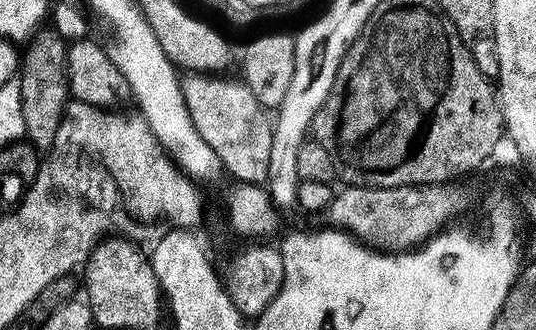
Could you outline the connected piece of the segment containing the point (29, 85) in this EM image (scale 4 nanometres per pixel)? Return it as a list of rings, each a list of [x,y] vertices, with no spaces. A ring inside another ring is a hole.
[[[53,29],[41,31],[28,42],[21,57],[19,86],[21,87],[21,111],[25,120],[25,135],[40,151],[50,150],[63,113],[70,100],[67,77],[67,43]]]

